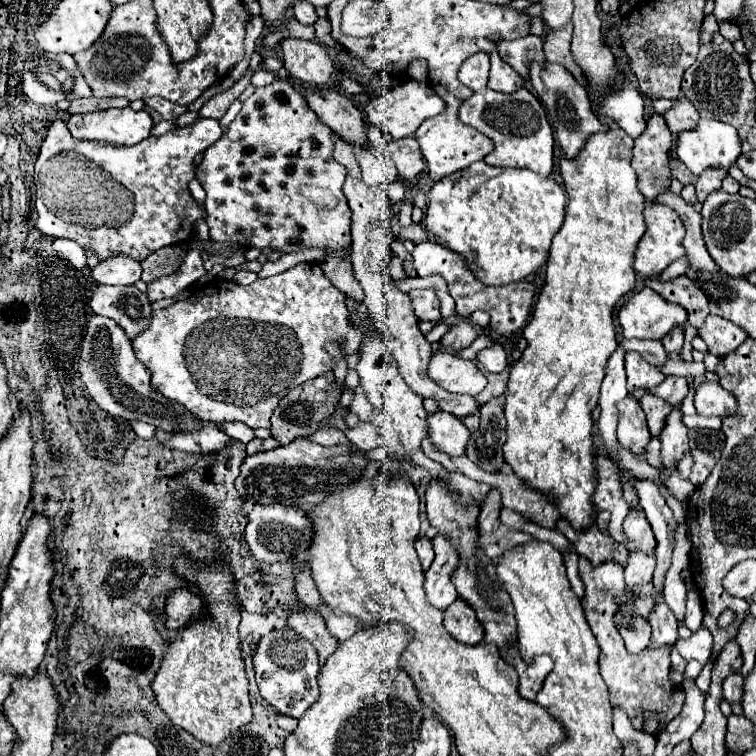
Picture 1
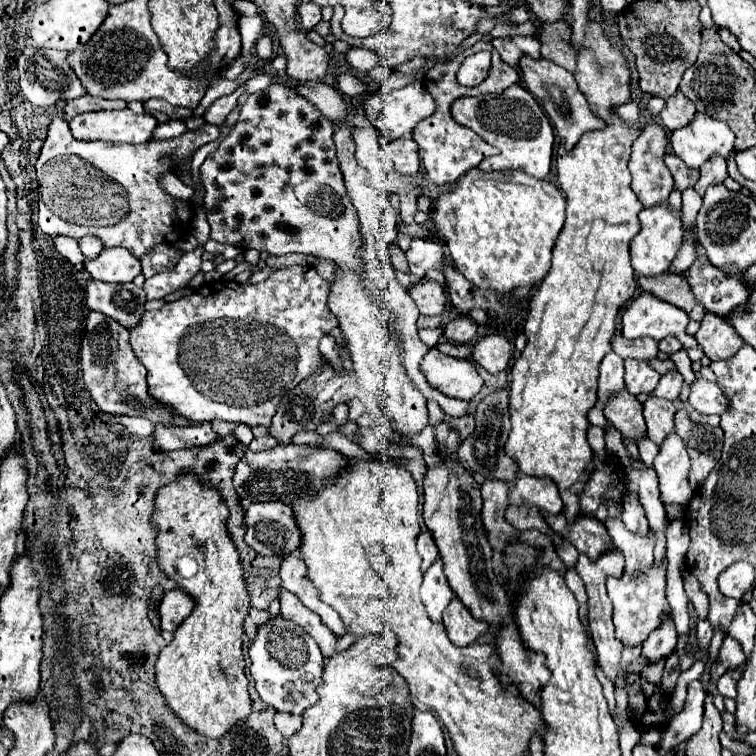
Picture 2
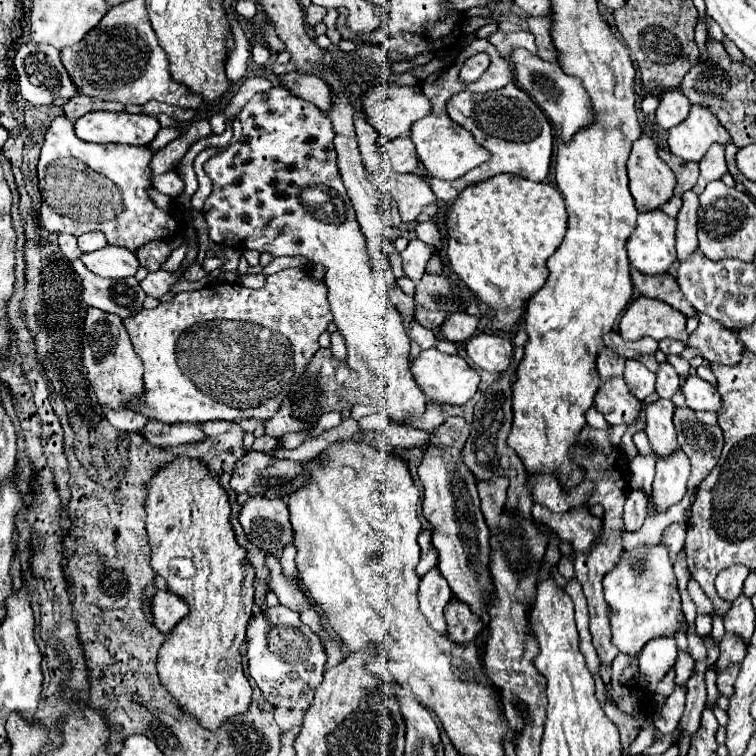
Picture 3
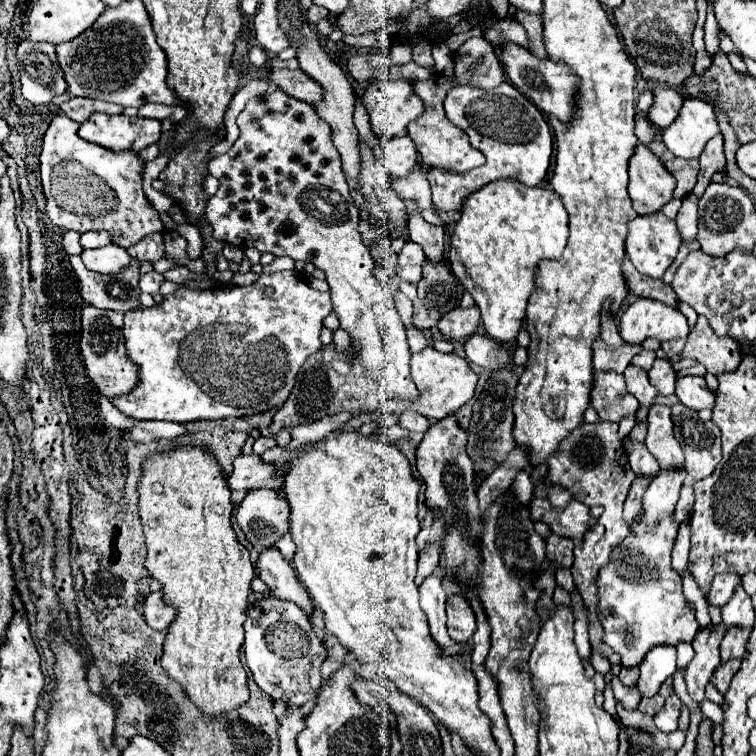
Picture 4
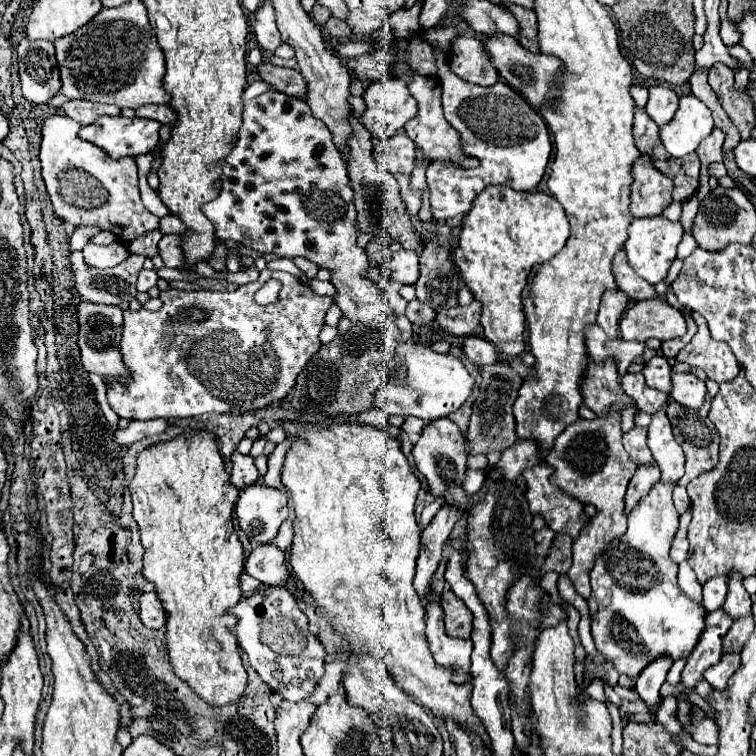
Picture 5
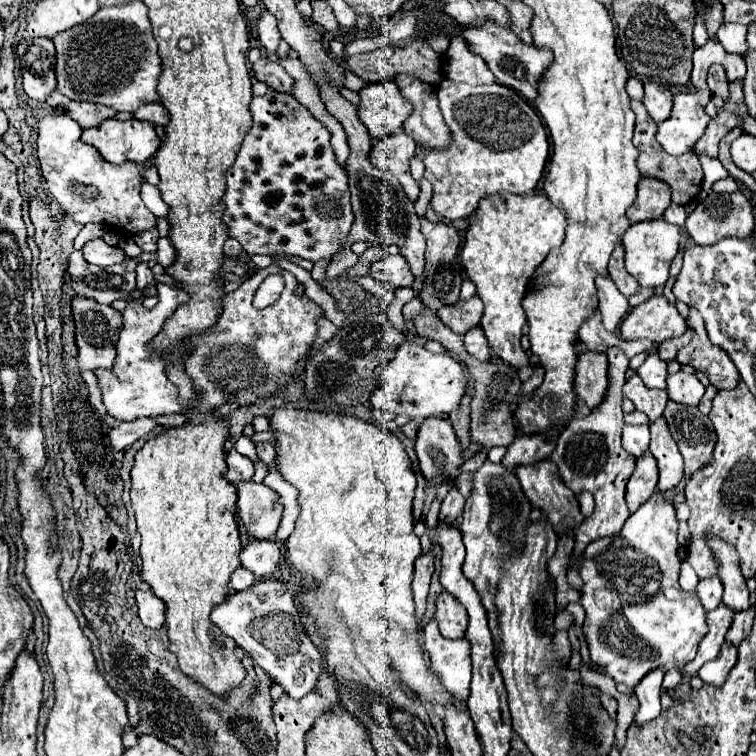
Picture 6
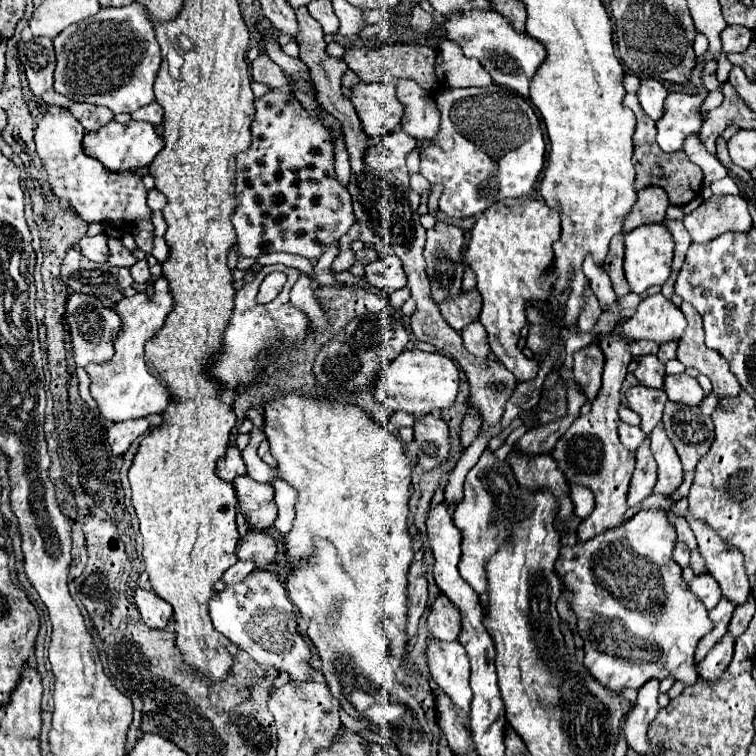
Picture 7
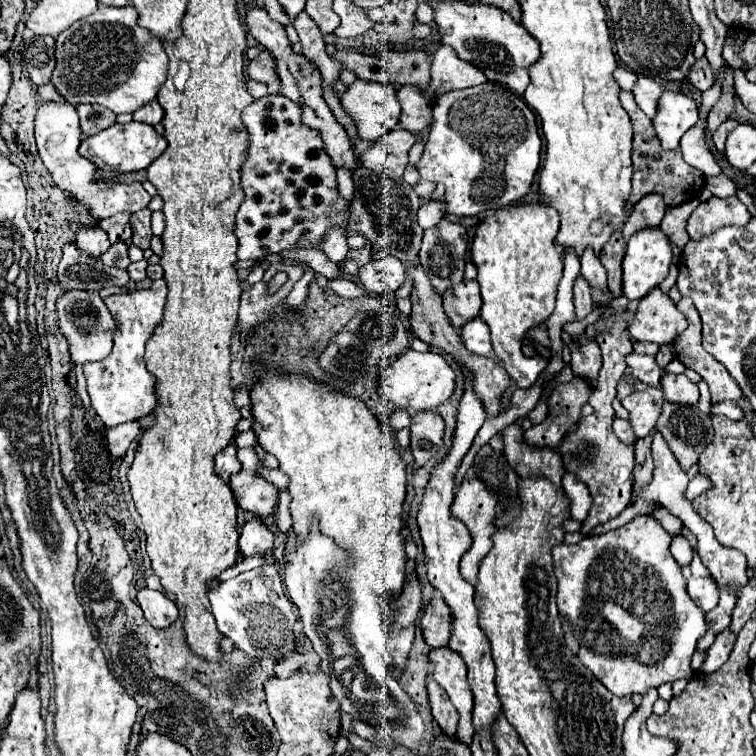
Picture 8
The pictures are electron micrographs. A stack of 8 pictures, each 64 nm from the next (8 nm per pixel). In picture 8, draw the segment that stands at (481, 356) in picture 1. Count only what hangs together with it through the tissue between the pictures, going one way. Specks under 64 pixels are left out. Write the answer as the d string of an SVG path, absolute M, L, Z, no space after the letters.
M476 316L474 320L464 324L464 328L462 328L462 340L464 340L466 350L472 352L472 354L490 356L490 352L492 352L490 330L484 324L484 320L480 320L480 316Z

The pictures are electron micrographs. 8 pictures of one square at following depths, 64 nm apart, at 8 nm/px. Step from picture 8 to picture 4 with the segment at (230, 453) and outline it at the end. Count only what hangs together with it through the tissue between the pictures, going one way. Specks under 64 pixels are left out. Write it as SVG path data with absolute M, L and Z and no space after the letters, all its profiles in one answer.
M236 456L234 470L228 478L232 490L250 492L252 488L272 488L276 492L282 490L284 484L284 468L276 464L264 464L260 456Z

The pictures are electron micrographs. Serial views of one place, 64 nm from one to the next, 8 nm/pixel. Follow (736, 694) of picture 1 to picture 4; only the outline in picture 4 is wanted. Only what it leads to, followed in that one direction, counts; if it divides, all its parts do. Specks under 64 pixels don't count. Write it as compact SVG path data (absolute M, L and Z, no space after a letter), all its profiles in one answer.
M732 658L732 660L720 664L720 668L716 668L716 670L712 672L710 682L718 688L720 694L724 694L724 692L728 690L728 684L730 684L732 676L738 672L738 668L740 668L740 660L738 660L738 658Z

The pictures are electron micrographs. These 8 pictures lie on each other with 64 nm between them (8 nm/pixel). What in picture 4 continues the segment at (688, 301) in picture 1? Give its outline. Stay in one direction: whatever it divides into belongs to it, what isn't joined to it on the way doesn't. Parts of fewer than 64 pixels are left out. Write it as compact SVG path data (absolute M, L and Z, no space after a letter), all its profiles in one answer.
M624 256L622 260L622 276L628 290L632 290L632 294L640 298L660 300L668 306L676 306L676 294L672 292L672 286L664 286L662 280L646 280L646 276L640 276L636 268L632 268L632 262L628 260L628 256Z

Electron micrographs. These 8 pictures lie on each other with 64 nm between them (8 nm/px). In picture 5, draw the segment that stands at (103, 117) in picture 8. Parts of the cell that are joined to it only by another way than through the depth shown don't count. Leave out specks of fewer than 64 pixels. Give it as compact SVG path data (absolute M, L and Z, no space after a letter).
M70 100L62 106L62 110L66 112L66 116L74 118L78 124L88 126L92 124L98 116L120 116L120 108L116 106L106 106L106 104L92 104L86 100Z

